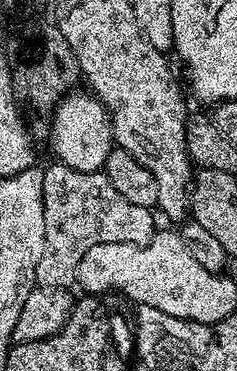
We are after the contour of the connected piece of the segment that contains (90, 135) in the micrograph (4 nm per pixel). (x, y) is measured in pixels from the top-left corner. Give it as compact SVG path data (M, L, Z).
M74 90L62 97L54 109L51 119L51 148L60 163L84 172L100 171L107 154L114 147L113 126L109 112L92 93Z

